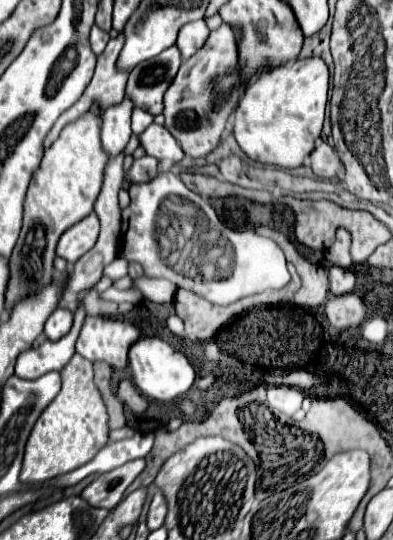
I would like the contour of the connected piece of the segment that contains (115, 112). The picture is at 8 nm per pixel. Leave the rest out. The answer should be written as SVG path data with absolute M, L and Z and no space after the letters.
M125 97L121 105L109 107L103 113L103 125L101 125L101 143L109 157L115 157L125 149L125 145L131 139L131 109L133 103Z

